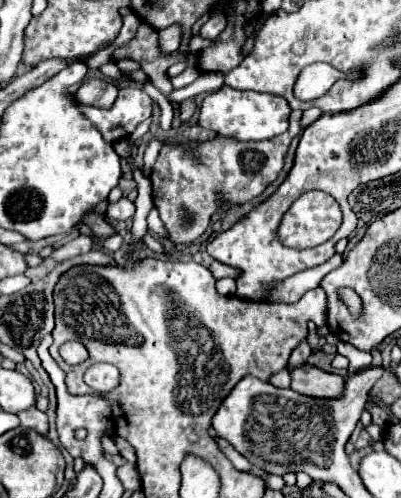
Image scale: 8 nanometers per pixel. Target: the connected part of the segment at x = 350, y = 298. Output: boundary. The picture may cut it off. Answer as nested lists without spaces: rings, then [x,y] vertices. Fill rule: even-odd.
[[[339,288],[337,294],[341,296],[343,304],[347,306],[347,310],[349,310],[353,316],[359,316],[359,314],[363,312],[363,308],[361,308],[361,298],[359,298],[359,294],[357,294],[355,290],[351,290],[351,288]]]

